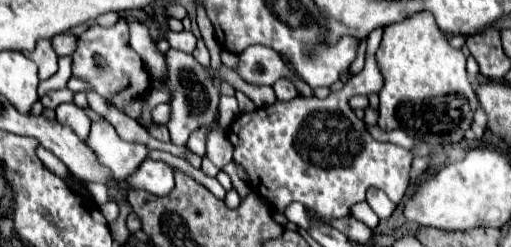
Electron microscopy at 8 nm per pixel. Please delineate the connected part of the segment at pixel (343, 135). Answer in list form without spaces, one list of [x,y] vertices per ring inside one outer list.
[[[378,27],[368,35],[366,65],[340,91],[330,93],[326,99],[298,95],[286,103],[276,101],[252,113],[238,115],[228,127],[234,163],[244,167],[250,189],[258,197],[264,197],[276,213],[282,215],[290,203],[300,201],[318,217],[330,221],[346,217],[354,203],[364,201],[370,187],[382,189],[394,203],[400,203],[404,197],[410,185],[412,153],[394,143],[376,141],[348,105],[352,95],[378,93],[382,89],[382,75],[374,61],[382,33],[384,27]]]

